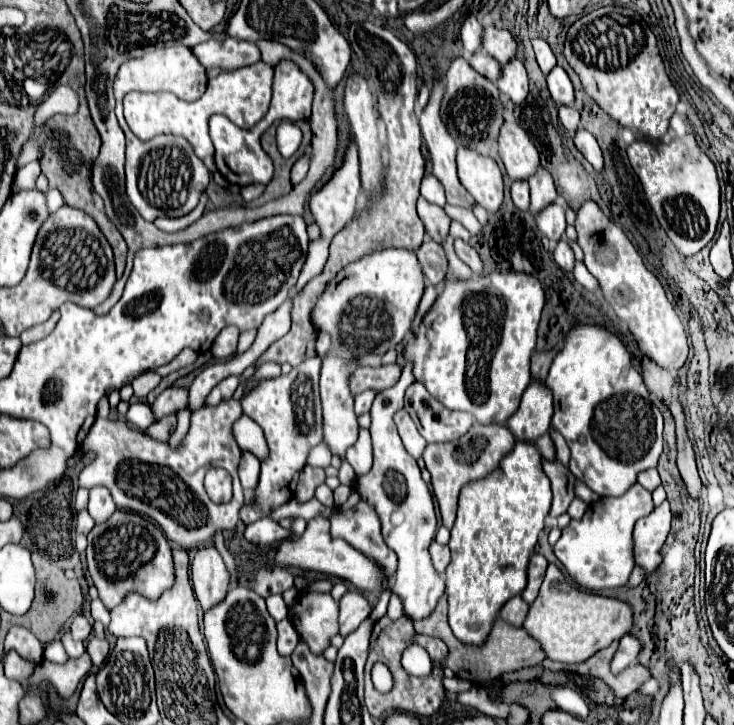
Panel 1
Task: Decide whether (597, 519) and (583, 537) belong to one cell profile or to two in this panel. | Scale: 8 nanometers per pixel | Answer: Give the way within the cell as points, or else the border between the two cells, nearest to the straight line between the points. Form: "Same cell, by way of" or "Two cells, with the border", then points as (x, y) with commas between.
Same cell, by way of (593, 529)

